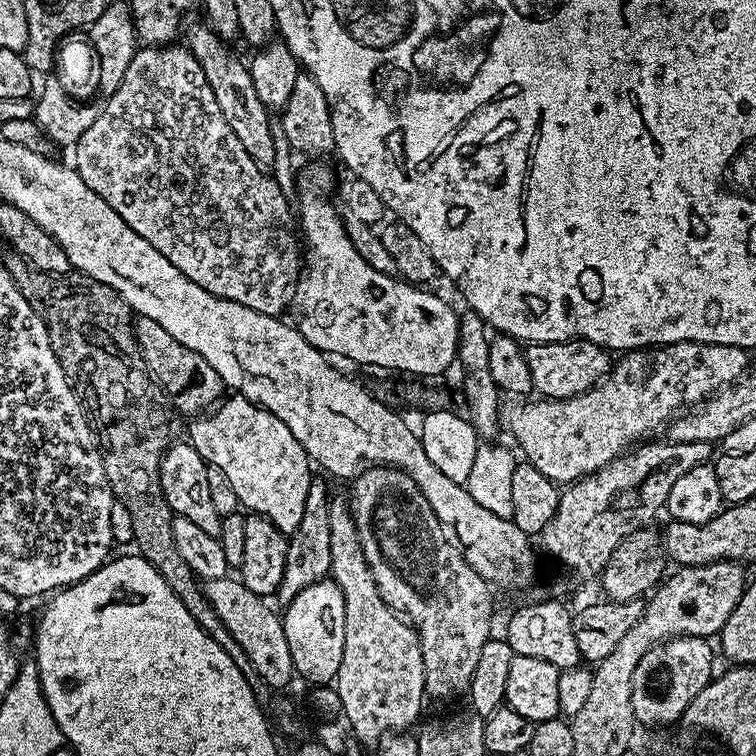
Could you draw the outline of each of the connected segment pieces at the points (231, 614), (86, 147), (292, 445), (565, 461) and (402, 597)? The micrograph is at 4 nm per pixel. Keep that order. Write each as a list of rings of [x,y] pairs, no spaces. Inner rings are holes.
[[[231,575],[209,580],[203,585],[203,589],[204,597],[210,602],[214,614],[218,614],[218,618],[222,618],[222,626],[226,626],[226,630],[230,630],[234,642],[238,642],[238,646],[242,646],[242,650],[246,650],[246,658],[250,658],[250,666],[254,666],[254,670],[258,670],[262,682],[266,682],[268,687],[273,690],[279,690],[294,680],[296,676],[294,658],[290,658],[290,645],[286,643],[286,630],[281,613],[275,612],[268,605],[271,603],[265,597],[254,594],[254,590],[250,590],[239,578],[233,578]]]
[[[144,46],[135,54],[133,60],[126,69],[125,78],[118,86],[117,92],[112,97],[103,101],[102,107],[97,114],[97,120],[82,134],[79,141],[74,145],[76,151],[76,161],[74,167],[82,182],[98,194],[98,198],[106,198],[106,202],[114,209],[158,254],[166,254],[166,258],[190,282],[198,282],[202,290],[214,294],[223,300],[238,302],[242,306],[250,306],[250,310],[258,310],[258,314],[270,314],[271,316],[280,316],[281,313],[289,307],[290,297],[293,287],[302,270],[302,252],[298,247],[298,240],[292,237],[292,228],[288,225],[288,206],[290,200],[283,196],[282,190],[275,183],[272,176],[267,171],[259,169],[254,159],[247,154],[245,147],[238,142],[238,137],[230,125],[222,118],[222,113],[218,108],[217,99],[214,98],[214,92],[206,80],[202,66],[195,60],[192,52],[187,47],[180,46]]]
[[[239,394],[230,396],[207,414],[197,415],[189,423],[193,424],[188,428],[187,443],[191,444],[194,450],[198,450],[201,458],[211,467],[226,474],[226,482],[230,482],[237,501],[243,507],[245,504],[249,513],[265,516],[267,520],[274,522],[274,526],[278,526],[280,532],[291,534],[294,530],[298,530],[298,522],[302,522],[302,509],[306,506],[306,490],[310,490],[310,482],[314,478],[308,452],[300,445],[298,438],[290,434],[290,426],[286,426],[286,422],[282,422],[264,408],[250,403],[244,396]]]
[[[689,340],[628,350],[621,356],[624,357],[613,363],[608,375],[590,390],[565,400],[532,398],[536,400],[517,403],[520,405],[508,416],[507,431],[508,428],[512,431],[521,450],[528,455],[525,456],[527,463],[540,470],[557,486],[575,484],[591,472],[597,472],[614,458],[623,456],[637,442],[651,437],[648,435],[655,428],[663,429],[681,410],[695,406],[721,388],[735,384],[750,367],[749,353],[743,348],[725,344],[699,344]]]
[[[368,466],[351,481],[350,487],[352,487],[352,497],[347,497],[346,503],[349,510],[352,511],[354,526],[358,530],[358,538],[362,542],[362,554],[366,554],[366,562],[370,566],[370,574],[378,586],[378,594],[382,594],[382,602],[386,602],[386,606],[393,608],[396,613],[403,616],[412,625],[412,629],[416,632],[416,637],[420,639],[422,666],[424,667],[425,697],[432,699],[433,696],[436,700],[452,700],[455,696],[463,697],[467,693],[474,676],[474,666],[478,666],[478,654],[482,654],[482,646],[486,646],[486,642],[490,639],[491,632],[488,631],[492,628],[491,590],[493,591],[493,589],[490,587],[489,581],[483,580],[464,561],[464,553],[460,545],[456,543],[455,539],[450,538],[445,525],[437,518],[434,510],[426,502],[426,498],[420,493],[419,486],[405,472],[391,466]]]

